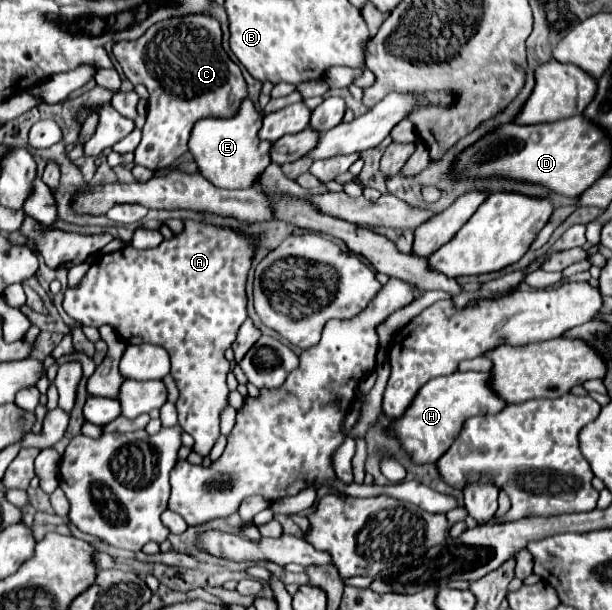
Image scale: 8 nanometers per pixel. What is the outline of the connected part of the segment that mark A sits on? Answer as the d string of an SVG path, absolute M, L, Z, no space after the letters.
M183 220L185 228L171 240L163 240L157 248L135 250L125 246L115 254L103 254L91 264L89 272L83 276L79 286L67 288L63 298L63 310L83 326L111 324L115 332L127 342L135 344L139 338L147 344L157 344L165 348L171 356L171 376L179 388L179 398L175 402L179 412L179 426L195 438L193 450L207 456L219 436L219 412L227 404L227 382L225 376L231 364L225 358L225 350L237 338L239 326L247 320L247 276L253 258L259 250L259 240L255 236L245 236L241 230L231 226L215 226L211 222Z

